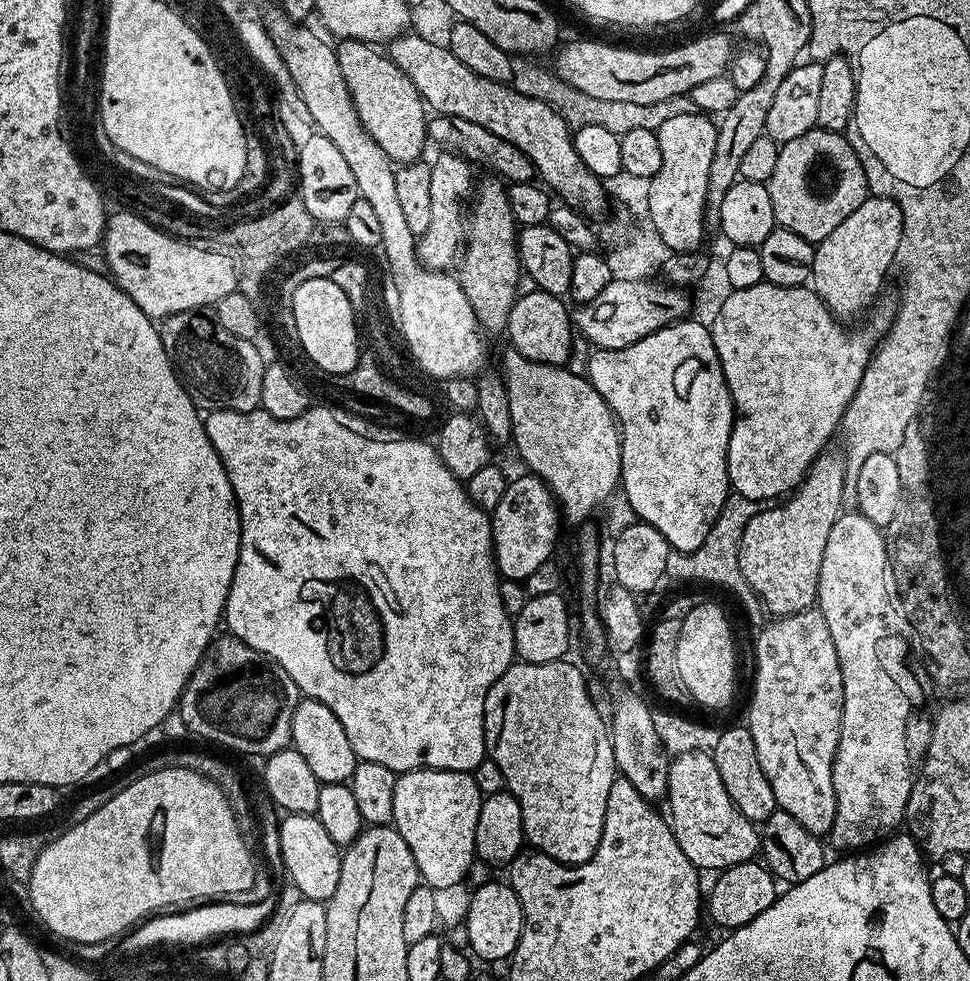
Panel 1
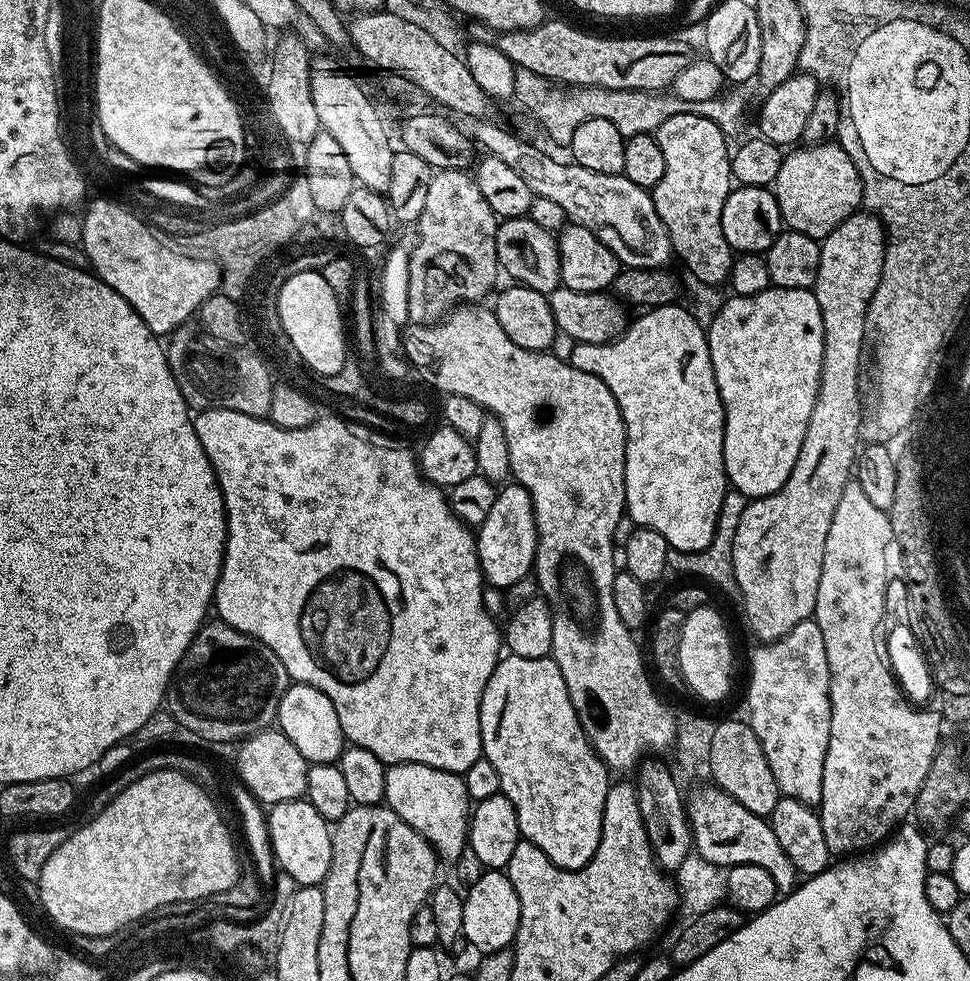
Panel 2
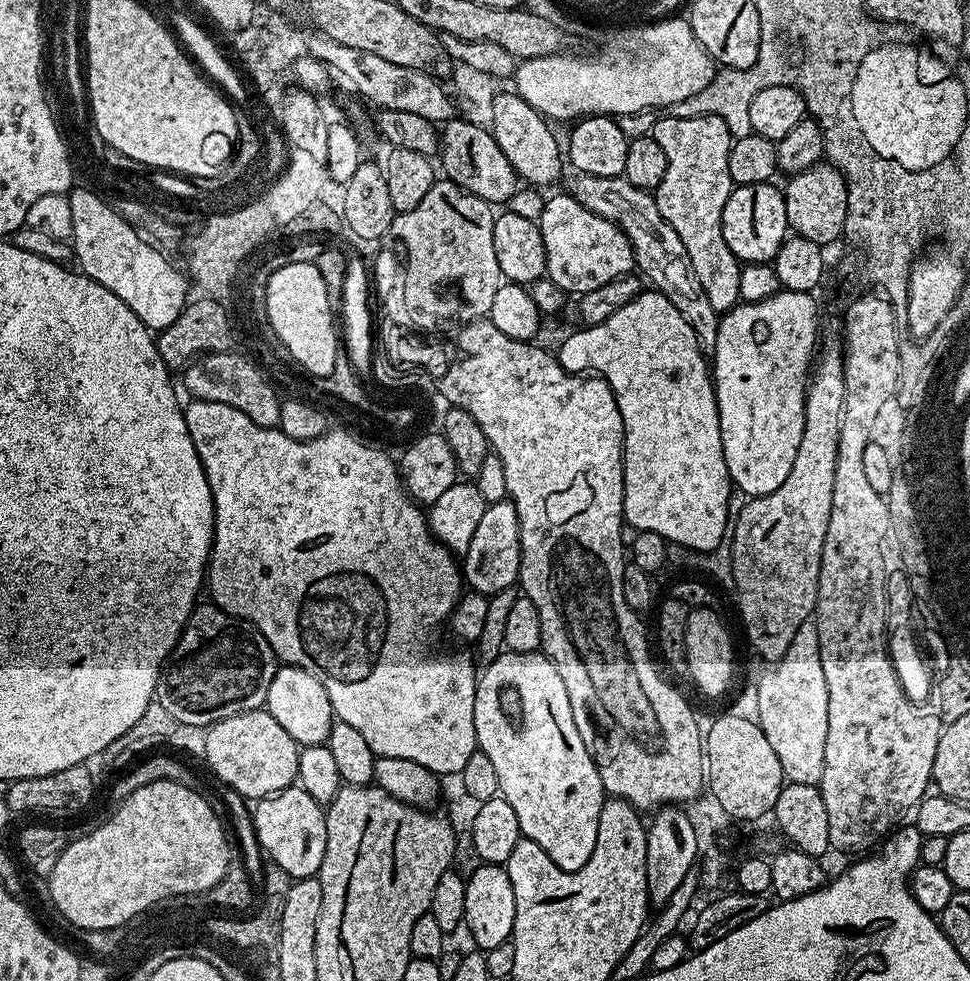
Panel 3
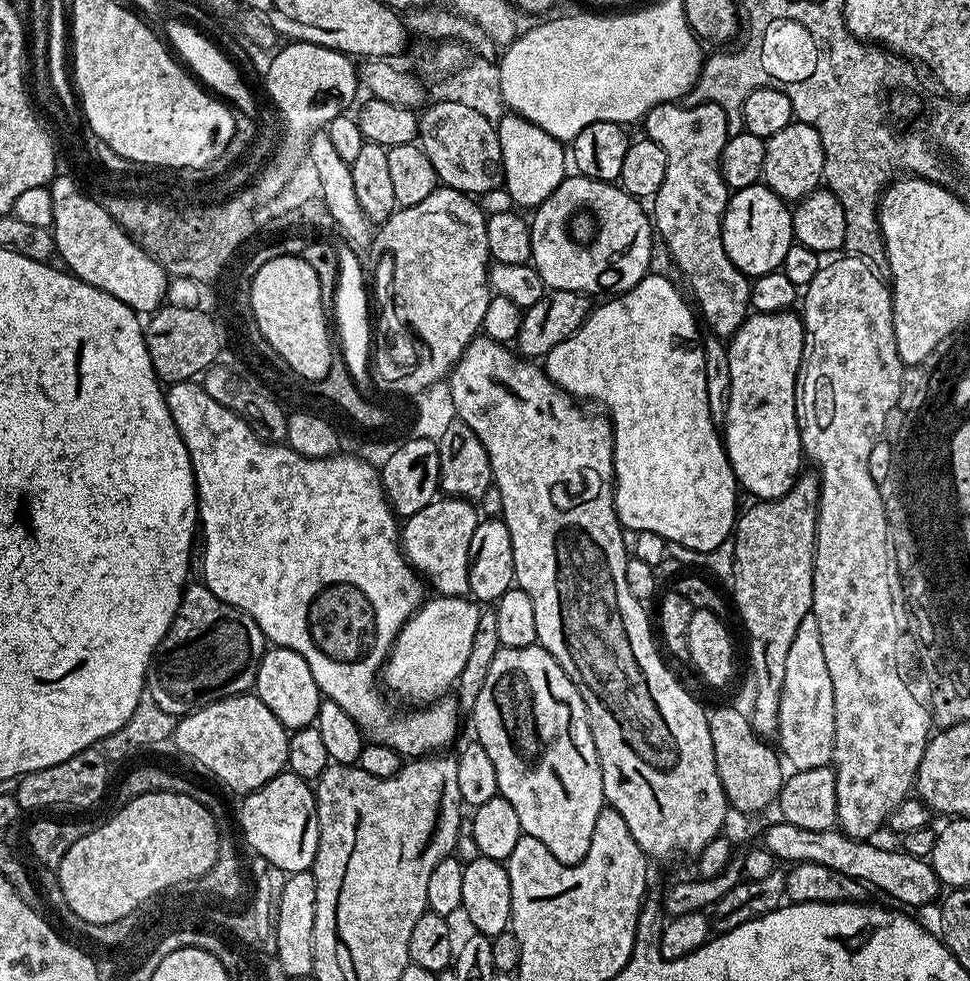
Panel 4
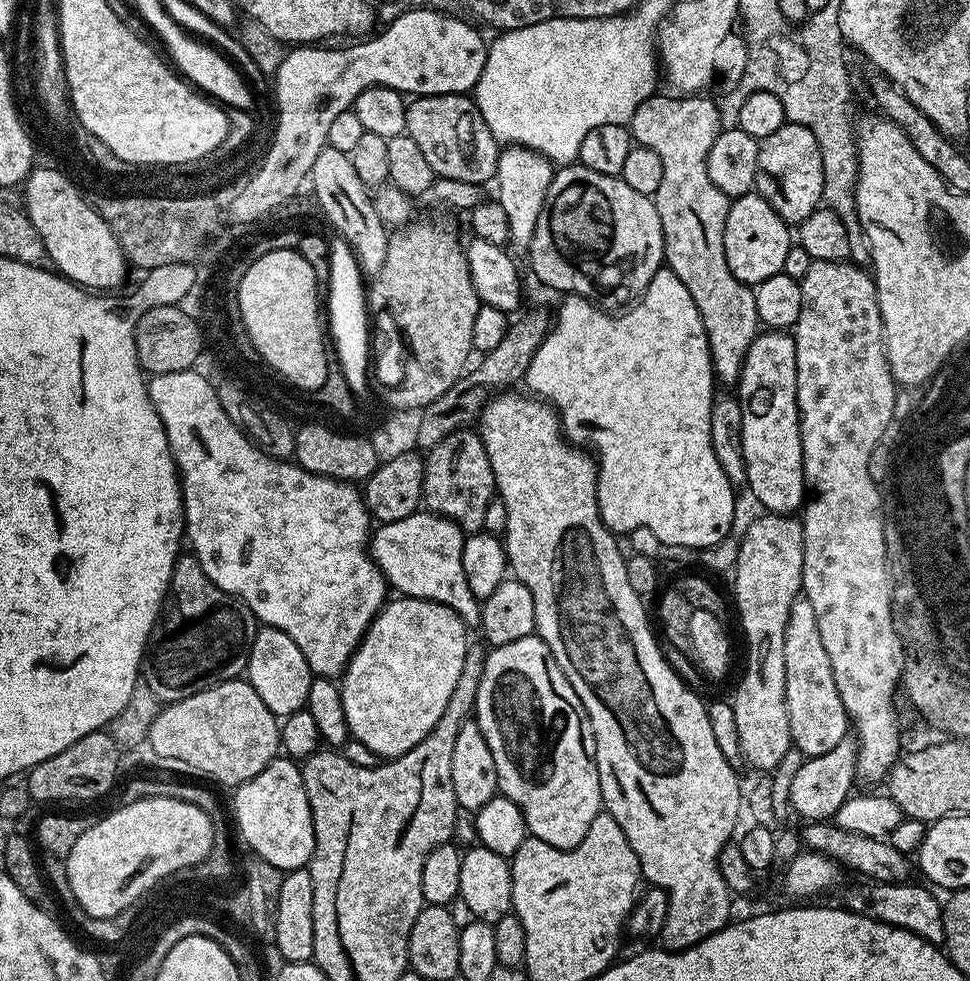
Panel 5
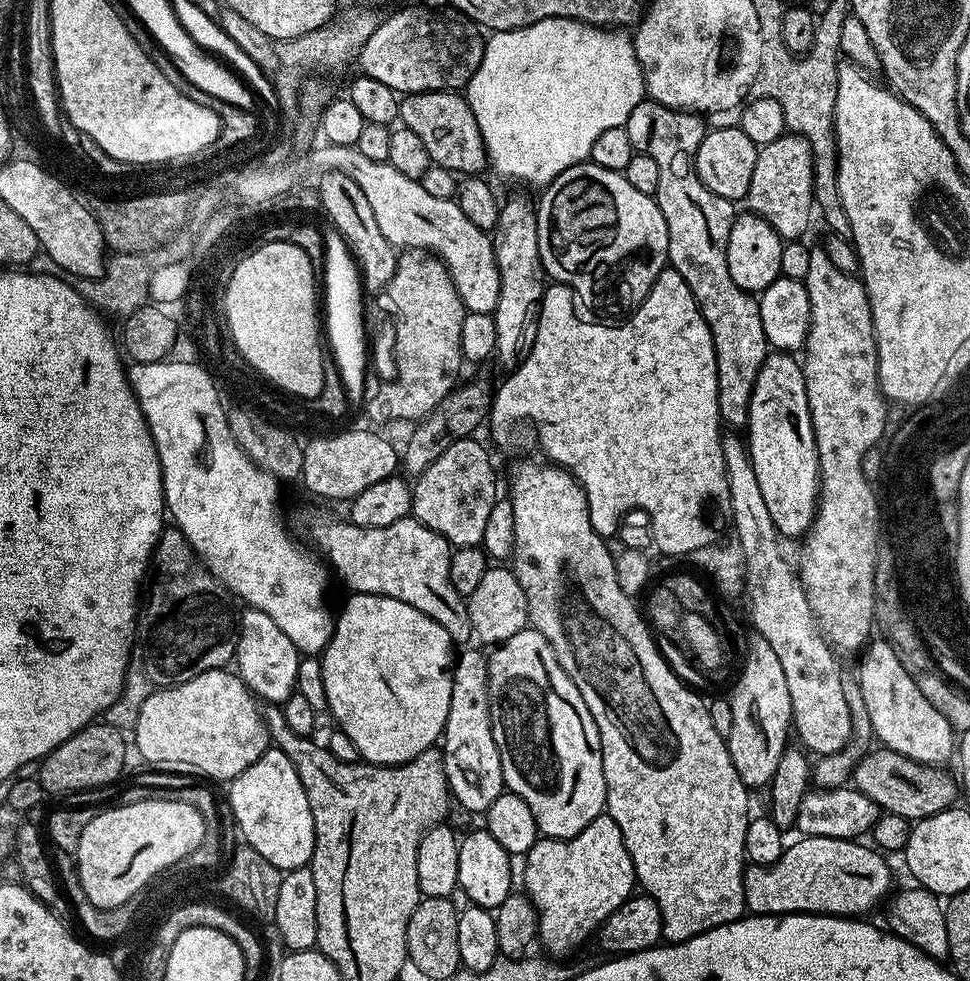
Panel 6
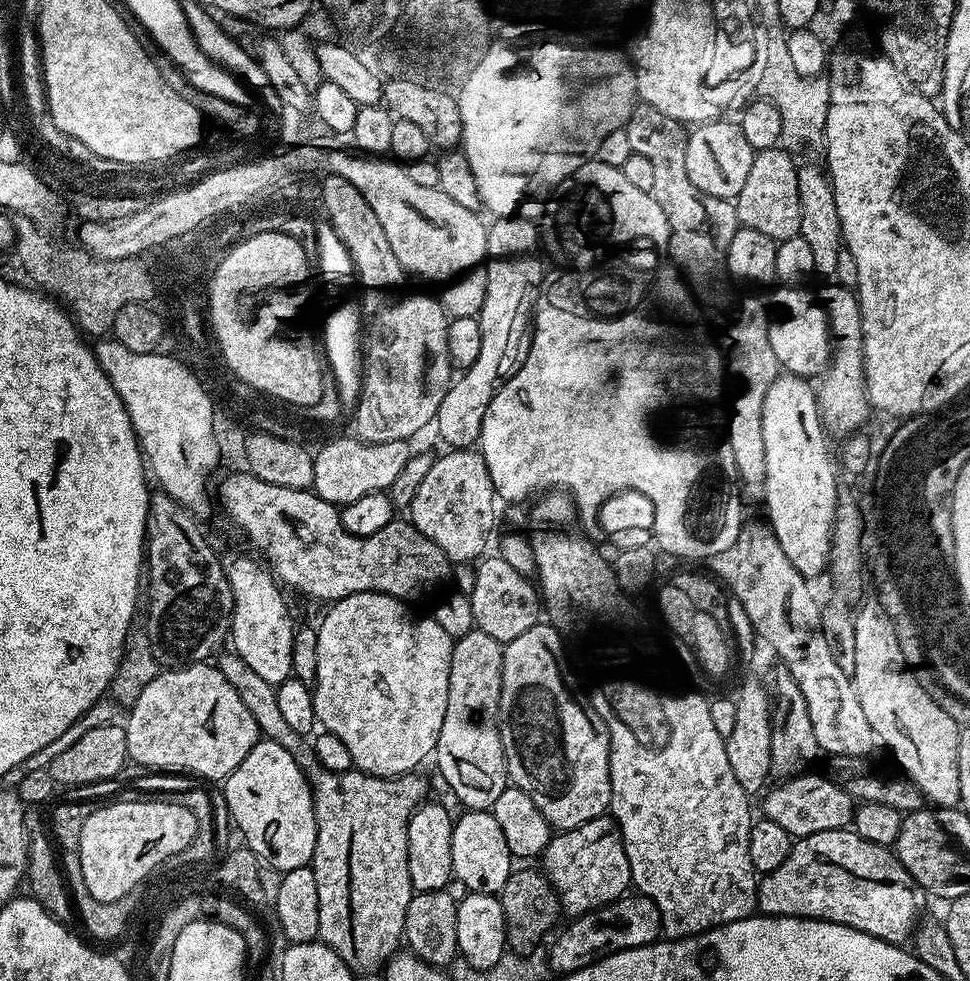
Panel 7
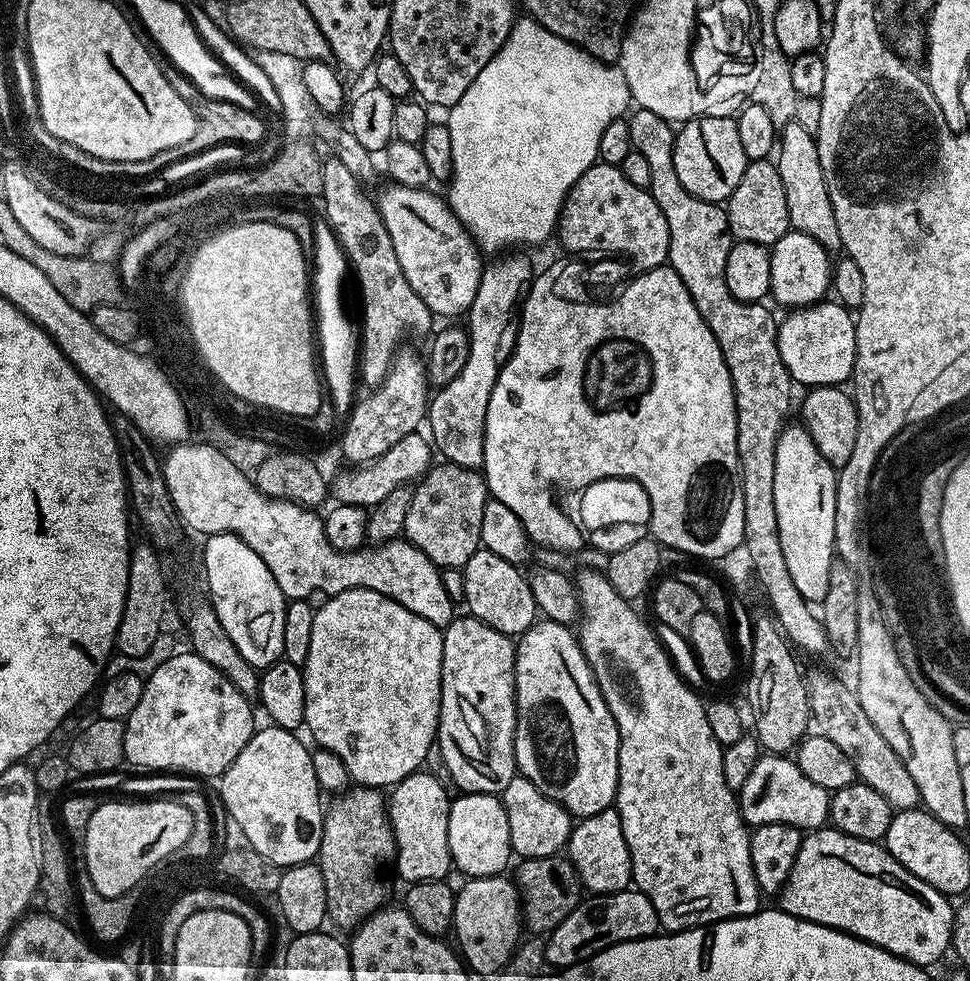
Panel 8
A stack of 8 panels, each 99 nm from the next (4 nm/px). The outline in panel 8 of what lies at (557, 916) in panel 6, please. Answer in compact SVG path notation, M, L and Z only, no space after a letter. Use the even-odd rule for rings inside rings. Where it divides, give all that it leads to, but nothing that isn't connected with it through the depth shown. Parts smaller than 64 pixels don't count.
M615 807L583 817L572 829L572 837L566 845L566 855L576 867L581 885L589 893L622 892L632 884L632 859Z

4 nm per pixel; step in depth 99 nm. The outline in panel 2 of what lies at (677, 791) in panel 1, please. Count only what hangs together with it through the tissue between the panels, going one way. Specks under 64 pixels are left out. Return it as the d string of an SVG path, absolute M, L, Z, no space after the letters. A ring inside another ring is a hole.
M705 783L705 788L696 788L692 797L686 800L688 822L692 827L692 847L706 862L717 863L718 866L733 868L739 864L762 866L774 878L777 893L787 894L798 886L798 873L794 862L786 858L786 850L782 850L778 838L774 838L771 823L758 814L750 814L746 806L734 802L730 794L726 794L715 784Z

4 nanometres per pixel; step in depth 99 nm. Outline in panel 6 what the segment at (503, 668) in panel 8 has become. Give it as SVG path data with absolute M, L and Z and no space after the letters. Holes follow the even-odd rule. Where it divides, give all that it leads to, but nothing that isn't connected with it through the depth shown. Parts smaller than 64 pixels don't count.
M468 646L464 652L455 657L452 669L452 693L450 694L450 714L446 718L446 726L442 737L444 753L444 769L448 779L449 793L468 812L487 813L488 808L505 791L502 762L498 758L498 746L494 742L492 723L490 722L490 694L488 693L488 656L480 653L479 647Z

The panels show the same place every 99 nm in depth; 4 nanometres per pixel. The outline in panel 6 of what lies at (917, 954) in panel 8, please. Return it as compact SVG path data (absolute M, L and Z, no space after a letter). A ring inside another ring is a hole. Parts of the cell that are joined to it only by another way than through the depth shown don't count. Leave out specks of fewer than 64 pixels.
M806 836L797 841L797 844L789 843L785 847L778 862L745 867L744 903L749 913L758 916L815 914L860 918L875 904L883 905L893 891L892 872L884 861L887 859L875 847L864 845L859 839L821 836Z

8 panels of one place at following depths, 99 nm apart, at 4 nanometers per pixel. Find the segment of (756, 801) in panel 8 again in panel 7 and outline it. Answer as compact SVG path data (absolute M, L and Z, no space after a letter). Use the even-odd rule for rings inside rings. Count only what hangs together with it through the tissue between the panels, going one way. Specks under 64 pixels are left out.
M812 775L793 776L779 781L775 785L777 788L769 787L762 796L763 819L778 822L778 826L782 826L782 830L789 832L793 838L818 834L822 830L848 828L854 811L853 796L838 787L827 775Z

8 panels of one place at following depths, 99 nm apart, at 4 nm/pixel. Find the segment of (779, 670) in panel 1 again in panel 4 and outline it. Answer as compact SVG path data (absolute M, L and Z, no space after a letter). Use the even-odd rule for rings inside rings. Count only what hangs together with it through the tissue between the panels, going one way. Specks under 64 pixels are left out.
M811 614L802 618L798 634L794 634L794 642L790 642L790 654L786 654L786 678L780 691L776 736L783 759L789 765L792 763L795 771L826 768L832 764L834 686L830 686L830 670L826 670L826 657L822 654L818 618Z

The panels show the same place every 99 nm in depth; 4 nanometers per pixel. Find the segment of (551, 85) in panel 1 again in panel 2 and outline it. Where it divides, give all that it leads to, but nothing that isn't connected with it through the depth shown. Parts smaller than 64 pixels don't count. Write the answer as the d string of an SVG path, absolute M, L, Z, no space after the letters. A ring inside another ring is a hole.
M517 68L516 77L514 78L514 100L520 103L542 127L548 128L548 136L556 144L571 145L574 130L582 126L582 122L590 122L590 118L606 118L606 122L614 122L618 126L618 134L622 134L625 139L646 133L651 135L655 133L658 126L666 119L672 118L675 114L698 114L699 117L708 118L714 121L715 125L722 130L724 136L730 140L737 139L746 122L744 110L746 104L743 98L738 94L723 93L716 97L705 100L705 102L690 102L688 99L679 99L674 94L666 92L651 93L644 91L610 91L609 88L581 88L569 90L564 86L550 86L549 81L542 79L534 70Z

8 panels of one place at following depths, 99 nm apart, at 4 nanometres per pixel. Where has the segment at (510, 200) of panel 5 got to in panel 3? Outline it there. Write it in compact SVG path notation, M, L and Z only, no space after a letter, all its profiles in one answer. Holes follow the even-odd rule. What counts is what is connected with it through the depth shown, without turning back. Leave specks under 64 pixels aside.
M515 90L497 91L494 100L494 122L492 136L502 146L502 154L510 162L517 177L528 186L545 186L552 184L560 176L562 164L562 144L556 141L552 133L553 125L541 116L530 102L526 102ZM552 127L552 128L551 128Z

